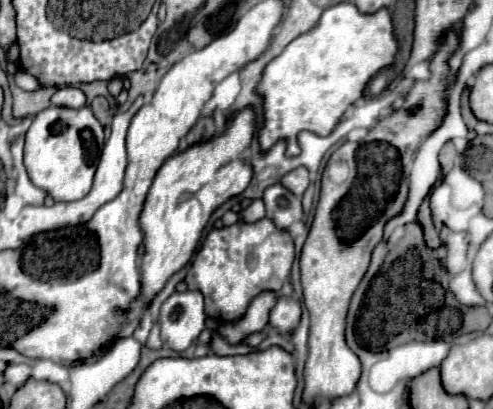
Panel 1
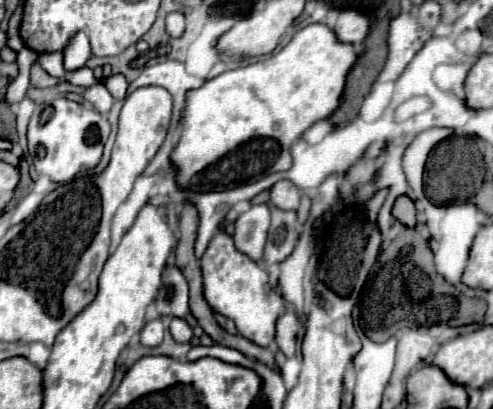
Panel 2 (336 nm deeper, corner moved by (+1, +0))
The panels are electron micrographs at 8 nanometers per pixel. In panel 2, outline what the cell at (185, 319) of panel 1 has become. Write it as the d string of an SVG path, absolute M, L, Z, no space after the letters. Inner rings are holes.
M170 264L162 278L162 288L156 296L156 308L166 318L186 318L188 308L188 282L182 272Z

